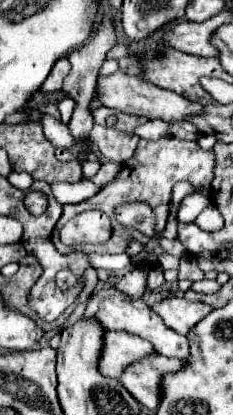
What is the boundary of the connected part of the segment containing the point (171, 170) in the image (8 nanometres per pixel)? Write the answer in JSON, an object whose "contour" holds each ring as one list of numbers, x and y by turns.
{"contour":[[170,137,156,139,156,141,140,139,138,151,134,153,134,159,128,159,128,163,122,165,122,171,118,173,118,177,110,185,102,187,92,199,86,199,84,203,64,205,64,213,62,213,62,217,54,229,52,241,56,243,56,249,60,253,70,253,70,249,58,239,58,233,66,221,70,221,72,217,76,217,78,213,88,211,88,209,100,209,108,217,114,217,114,209,118,205,136,203,136,201,146,203,154,211,156,231,160,231,160,229,164,229,166,219,168,219,168,205,170,205,170,197,172,197,172,187,180,181,188,181,196,189,200,189,200,187,208,189,212,179,214,179,214,169,216,169,214,151,200,149,198,141,180,141,180,139,170,139]]}

